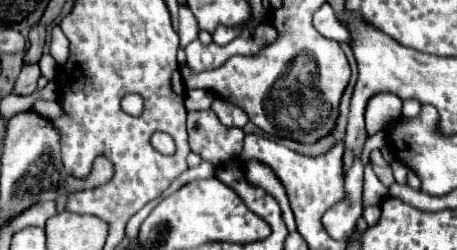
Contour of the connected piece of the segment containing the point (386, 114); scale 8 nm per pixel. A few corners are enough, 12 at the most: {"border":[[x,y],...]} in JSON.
{"border":[[394,94],[366,106],[366,136],[386,130],[402,110]]}

